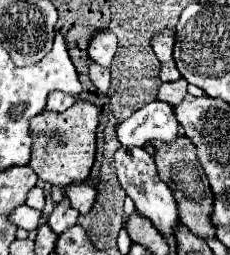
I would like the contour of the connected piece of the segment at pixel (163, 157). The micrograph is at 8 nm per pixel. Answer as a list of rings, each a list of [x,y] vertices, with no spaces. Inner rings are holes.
[[[180,136],[174,142],[152,142],[152,146],[156,150],[154,160],[158,166],[158,174],[160,174],[162,182],[166,182],[166,186],[172,190],[172,196],[178,206],[180,222],[184,226],[188,226],[200,238],[214,238],[214,226],[210,224],[214,196],[208,186],[208,178],[198,162],[196,146],[186,136]]]

